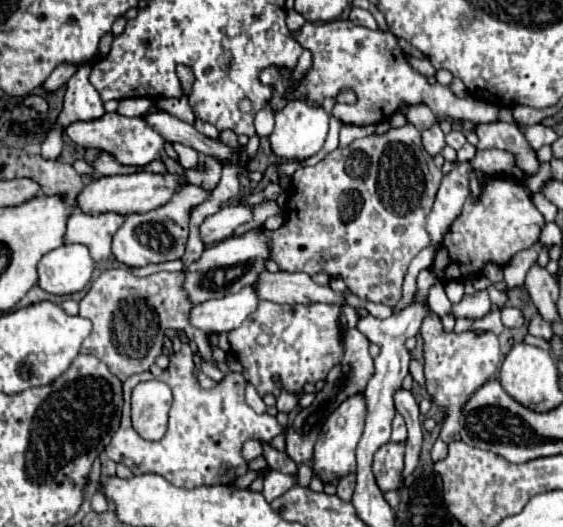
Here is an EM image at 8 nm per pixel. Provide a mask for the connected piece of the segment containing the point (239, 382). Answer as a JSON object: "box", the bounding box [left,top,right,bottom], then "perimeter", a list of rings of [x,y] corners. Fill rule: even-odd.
{"box":[106,343,284,489],"perimeter":[[[184,343],[180,347],[178,353],[174,353],[174,357],[170,359],[170,367],[160,375],[154,377],[152,373],[142,373],[142,375],[132,375],[130,379],[124,381],[124,411],[122,411],[122,423],[120,429],[114,433],[112,441],[106,447],[106,455],[116,461],[126,465],[134,475],[146,475],[146,473],[156,473],[162,475],[166,481],[170,481],[176,487],[184,487],[184,489],[194,489],[198,485],[226,485],[232,483],[234,479],[242,477],[246,473],[246,461],[240,455],[242,443],[248,439],[264,439],[270,441],[272,437],[280,435],[284,431],[284,427],[276,421],[276,417],[268,415],[268,413],[254,413],[246,401],[244,401],[244,387],[246,387],[246,379],[242,373],[230,373],[226,375],[224,381],[220,381],[214,389],[202,389],[196,381],[196,367],[192,363],[192,349]],[[150,379],[158,379],[158,381],[166,381],[172,387],[172,409],[170,409],[170,427],[166,431],[166,435],[162,437],[162,441],[146,441],[142,439],[132,423],[130,423],[130,395],[132,389],[140,383],[140,381],[150,381]]]}

